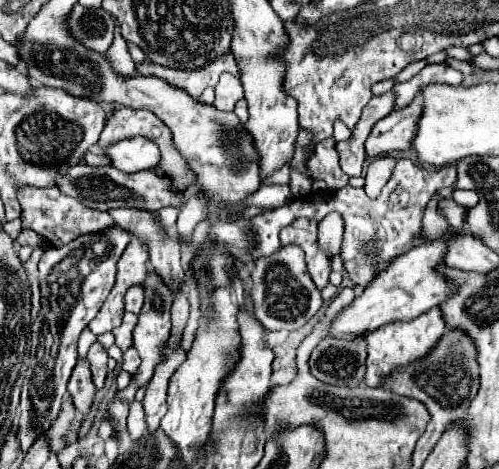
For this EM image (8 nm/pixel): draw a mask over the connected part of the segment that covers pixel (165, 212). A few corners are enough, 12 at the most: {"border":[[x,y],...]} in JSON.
{"border":[[162,208],[158,218],[170,232],[176,232],[180,208]]}

